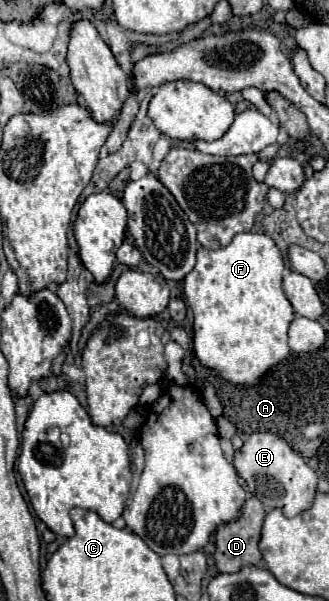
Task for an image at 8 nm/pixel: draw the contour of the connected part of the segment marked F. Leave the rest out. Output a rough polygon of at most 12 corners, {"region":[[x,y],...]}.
{"region":[[247,231],[185,277],[197,359],[237,385],[289,355],[285,257]]}

